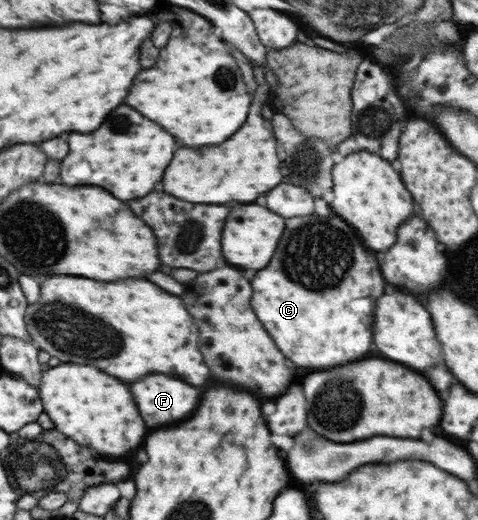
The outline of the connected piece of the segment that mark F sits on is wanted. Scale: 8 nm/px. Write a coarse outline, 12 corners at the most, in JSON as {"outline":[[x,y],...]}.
{"outline":[[152,374],[130,384],[146,424],[188,418],[202,390]]}

